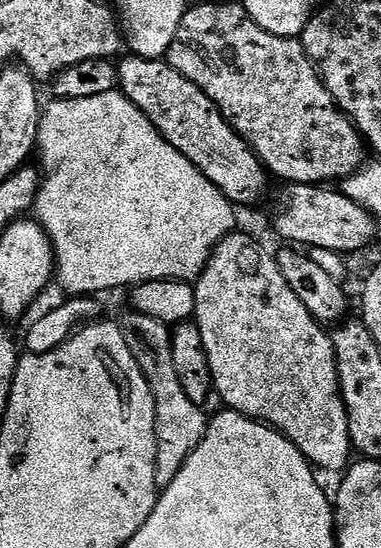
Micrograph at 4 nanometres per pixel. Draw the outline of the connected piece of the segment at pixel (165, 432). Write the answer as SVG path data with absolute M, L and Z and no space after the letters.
M130 309L120 319L124 333L124 341L128 341L128 349L132 349L132 357L136 357L136 365L144 373L148 385L152 389L152 397L156 405L156 481L159 488L171 483L180 473L187 457L200 445L206 435L208 415L203 408L184 394L180 385L180 377L176 377L176 365L172 365L172 331L156 317L146 316L142 312Z

